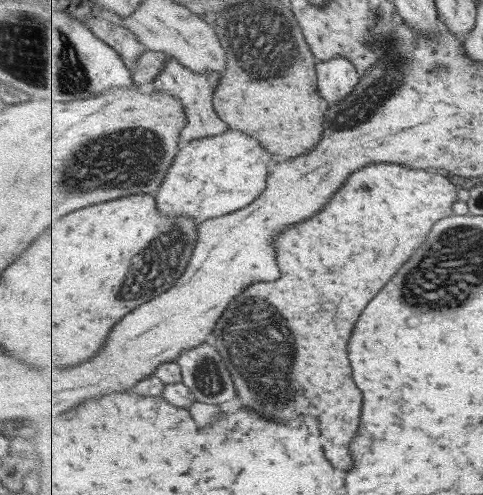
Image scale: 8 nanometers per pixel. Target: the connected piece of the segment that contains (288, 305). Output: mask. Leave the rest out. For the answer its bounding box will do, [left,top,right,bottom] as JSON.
[212,164,458,472]

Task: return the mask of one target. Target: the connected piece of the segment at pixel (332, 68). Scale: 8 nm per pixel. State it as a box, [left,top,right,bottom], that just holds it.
[317,57,361,106]

